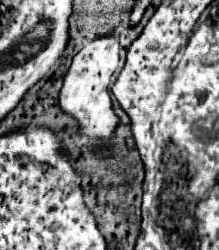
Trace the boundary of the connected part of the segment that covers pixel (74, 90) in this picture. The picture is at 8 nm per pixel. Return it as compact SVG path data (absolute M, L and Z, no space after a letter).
M102 36L88 42L72 60L72 66L64 78L60 90L60 106L66 114L74 116L80 122L80 134L90 136L92 140L108 140L118 126L118 118L112 110L110 100L110 82L116 72L120 58L120 46L114 36Z

